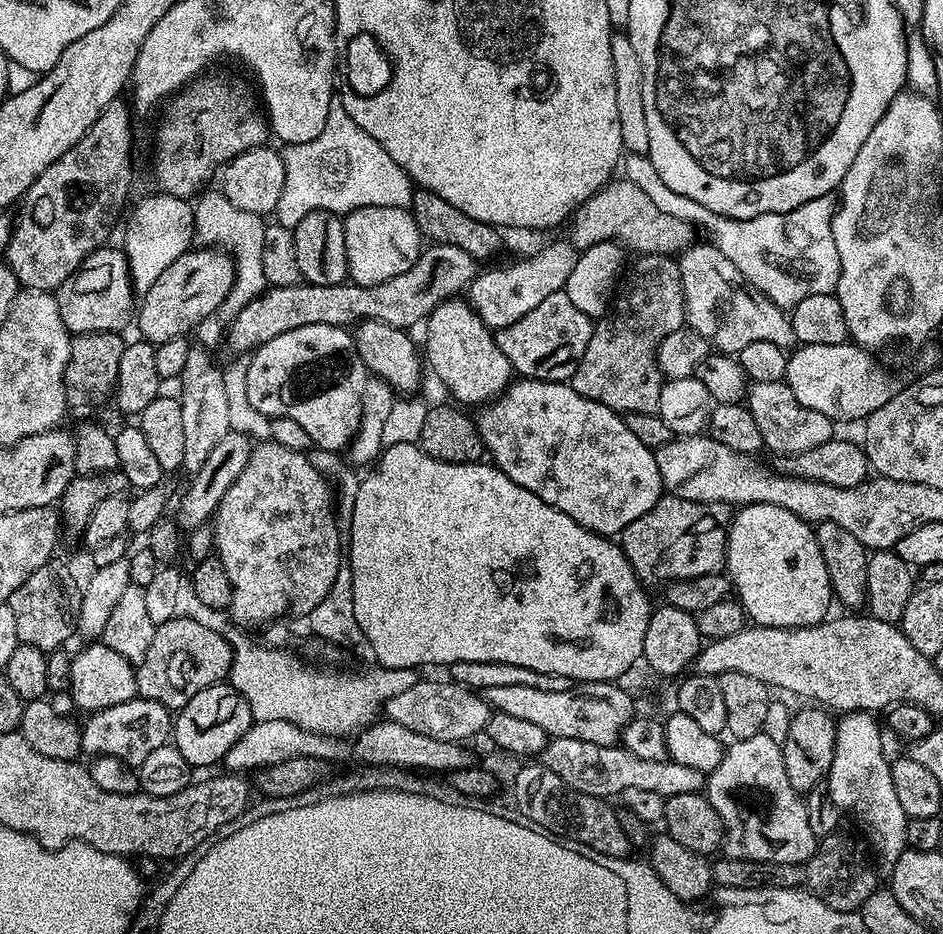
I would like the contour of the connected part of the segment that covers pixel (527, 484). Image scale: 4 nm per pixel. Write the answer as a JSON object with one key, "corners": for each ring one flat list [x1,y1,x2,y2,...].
{"corners":[[516,378,508,385,508,389,502,395,483,405,479,412,480,416,477,415,475,417,476,428,482,434,484,450,490,457,491,463,495,467,500,468,502,474,509,476,515,484,530,490,530,494,538,494,538,498,542,498,542,502,554,506,554,510,562,510,562,514,574,518,574,522,578,522,578,526,582,526,591,532,597,532,599,536,619,537,624,528,630,526,630,522,634,522,634,518,642,518,642,514,646,514,646,510,653,508,660,501,661,496,665,495,662,474,658,474,658,462,656,461,655,451,649,445,643,444,638,438,634,438,634,433,625,426,624,416,621,413,610,410,593,400,582,398,582,394,578,394,572,389,571,383,559,380,525,380]]}

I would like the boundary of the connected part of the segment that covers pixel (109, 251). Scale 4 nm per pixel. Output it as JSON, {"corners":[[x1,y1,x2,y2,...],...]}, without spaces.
{"corners":[[105,246,92,251,80,263,78,270,74,274,70,274,70,278,66,278,66,282,62,282,62,286,56,289,54,293,58,302,58,310,62,314,62,322,70,334,81,336,87,332,123,333,124,327,128,323,130,325,133,323,134,300,132,304,132,296,134,297,134,289,132,287,132,275,128,269,128,259,125,258,119,247,112,247]]}

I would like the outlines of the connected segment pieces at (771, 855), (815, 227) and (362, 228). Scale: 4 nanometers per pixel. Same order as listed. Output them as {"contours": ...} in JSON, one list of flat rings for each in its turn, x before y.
{"contours":[[[763,731,754,738,732,740,725,747,722,762,718,762,716,769,707,773,706,795,710,806,718,810,718,818,722,818,724,856,768,864,803,864,816,853,818,837,814,830,810,830,804,796,794,790,794,786,790,784,790,777,786,774,783,747,774,742,774,738,766,738]],[[625,155,622,176,634,182,634,186,639,186,654,201,654,206,658,206,658,210,673,218,682,218,682,222,697,229,705,228,712,235,709,236,711,243,722,250,722,254,726,254,734,266,738,266,744,283,751,284,778,307,791,310,798,306,798,302,802,302,802,298,810,298,810,294,835,293,840,277,840,259,832,233,832,219,838,203,835,195,814,198,814,202,806,202,798,206,798,210,782,214,758,214,758,218,735,220,714,214,714,210,698,206,694,198,686,198,670,190,670,186,658,178,658,170,654,170,647,155]],[[394,206,355,208,343,217,346,262,351,283,378,286,398,274,406,274,422,251,422,237,411,211]]]}

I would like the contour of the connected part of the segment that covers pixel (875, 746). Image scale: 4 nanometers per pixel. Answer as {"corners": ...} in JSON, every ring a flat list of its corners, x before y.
{"corners":[[849,712,839,717,836,726,836,753,834,762,828,771,826,791,830,798,840,808,845,817,853,816,860,823,860,828,872,839,871,851,880,855,880,860,885,866,891,866,898,862,898,858,908,848,906,830,909,818,898,803,898,797,894,791,894,778,890,756,884,753,884,740,880,737,880,728,876,725,877,717,866,712]]}

